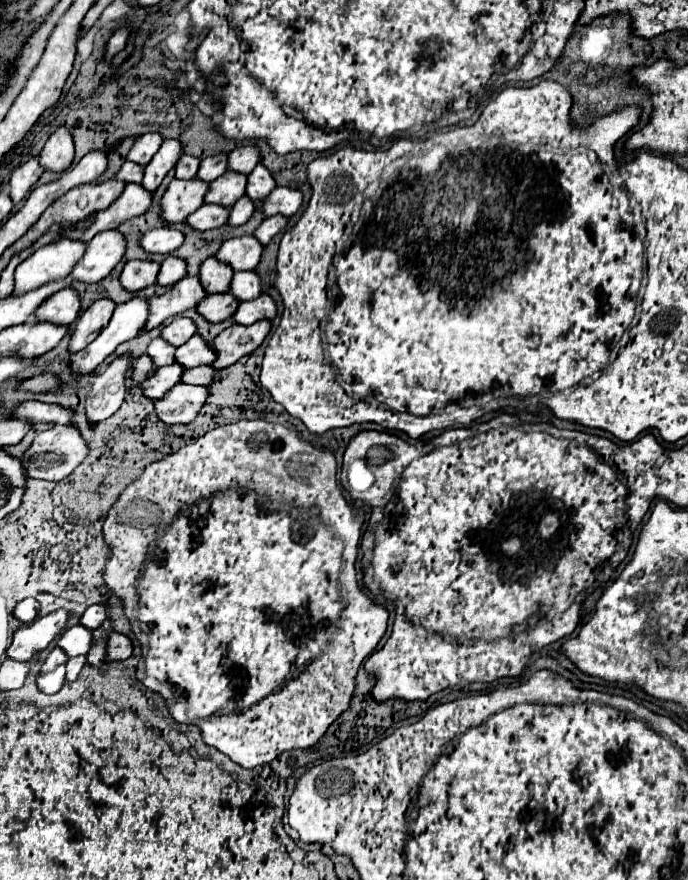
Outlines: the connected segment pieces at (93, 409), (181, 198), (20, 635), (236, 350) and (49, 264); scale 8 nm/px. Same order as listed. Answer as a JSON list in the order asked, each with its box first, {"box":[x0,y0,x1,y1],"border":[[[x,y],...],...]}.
[{"box":[86,358,130,424],"border":[[[116,358],[106,370],[96,374],[92,388],[86,394],[86,418],[90,424],[110,418],[124,402],[124,382],[130,372],[130,358]]]},{"box":[160,180,206,224],"border":[[[172,180],[160,198],[160,218],[164,224],[182,222],[194,210],[202,206],[202,194],[206,194],[206,182],[194,180]]]},{"box":[6,610,66,662],"border":[[[56,610],[34,620],[32,624],[16,628],[6,656],[16,662],[30,660],[38,650],[48,648],[48,644],[54,642],[54,638],[58,638],[58,634],[66,628],[66,620],[66,610]]]},{"box":[210,320,270,370],"border":[[[268,320],[250,324],[250,326],[232,324],[230,328],[222,330],[210,342],[210,348],[218,354],[218,358],[212,362],[212,366],[216,370],[232,366],[236,360],[240,360],[242,356],[256,350],[262,344],[262,340],[266,338],[268,332],[270,332],[270,322]]]},{"box":[14,240,86,290],"border":[[[58,240],[36,250],[16,268],[14,290],[34,290],[34,286],[42,286],[54,278],[64,278],[74,268],[74,262],[82,258],[84,248],[86,244],[82,242]]]}]

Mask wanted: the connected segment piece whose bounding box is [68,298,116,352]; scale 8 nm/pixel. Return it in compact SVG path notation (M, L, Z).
M106 298L94 302L76 322L70 344L68 344L68 352L78 352L82 348L86 348L100 332L102 328L108 326L110 322L110 314L114 312L114 304L106 302Z

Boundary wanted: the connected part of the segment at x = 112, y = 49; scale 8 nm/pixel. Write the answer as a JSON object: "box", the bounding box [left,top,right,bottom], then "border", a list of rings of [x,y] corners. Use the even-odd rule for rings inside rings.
{"box":[106,28,128,60],"border":[[[118,28],[112,38],[108,40],[108,46],[106,46],[106,58],[110,60],[116,52],[120,52],[124,46],[126,46],[126,40],[128,40],[128,28]]]}

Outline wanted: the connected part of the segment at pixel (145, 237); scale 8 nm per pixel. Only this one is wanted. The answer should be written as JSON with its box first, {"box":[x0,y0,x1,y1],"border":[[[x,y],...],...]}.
{"box":[138,226,184,254],"border":[[[162,226],[162,228],[154,228],[154,230],[148,230],[146,234],[142,234],[138,240],[138,246],[150,254],[170,254],[182,242],[184,242],[182,232],[178,232],[170,226]]]}

